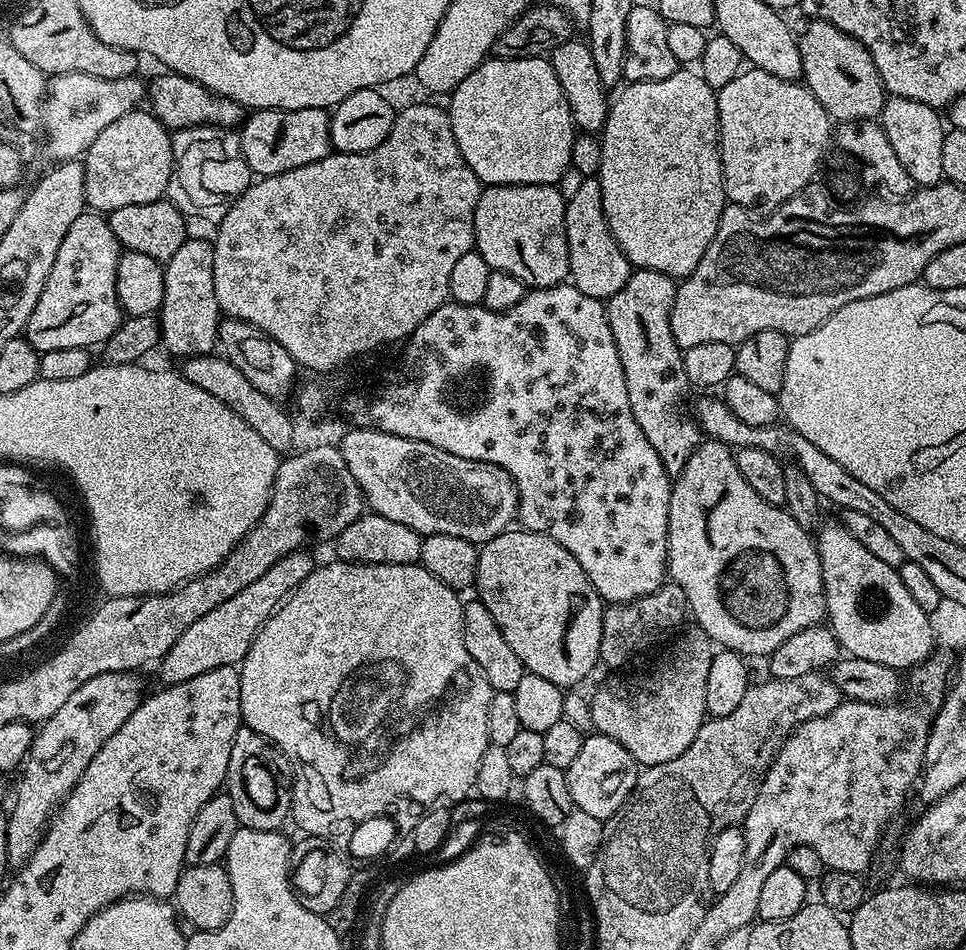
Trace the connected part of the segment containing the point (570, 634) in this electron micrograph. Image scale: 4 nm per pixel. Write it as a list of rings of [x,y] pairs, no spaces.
[[[509,530],[496,536],[482,545],[479,554],[474,592],[486,610],[494,614],[502,638],[510,642],[510,650],[514,650],[525,669],[538,674],[538,678],[546,678],[546,682],[554,682],[565,690],[580,686],[600,664],[606,604],[594,590],[590,578],[586,578],[582,566],[578,566],[578,558],[545,532],[527,530]]]

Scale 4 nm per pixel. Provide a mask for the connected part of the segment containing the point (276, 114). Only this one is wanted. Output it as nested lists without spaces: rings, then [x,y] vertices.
[[[257,108],[239,125],[238,135],[242,154],[257,177],[282,174],[286,170],[318,162],[333,151],[330,116],[323,108]]]

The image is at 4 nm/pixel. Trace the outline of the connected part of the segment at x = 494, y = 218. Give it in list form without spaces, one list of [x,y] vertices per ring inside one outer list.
[[[493,184],[485,187],[478,198],[478,206],[474,210],[474,238],[476,239],[474,250],[478,254],[482,254],[482,258],[486,258],[488,267],[493,272],[505,272],[506,274],[514,274],[514,278],[518,278],[518,282],[522,282],[525,289],[534,288],[552,288],[556,284],[565,283],[569,279],[568,274],[568,247],[566,246],[566,203],[565,193],[560,193],[561,189],[554,184]]]

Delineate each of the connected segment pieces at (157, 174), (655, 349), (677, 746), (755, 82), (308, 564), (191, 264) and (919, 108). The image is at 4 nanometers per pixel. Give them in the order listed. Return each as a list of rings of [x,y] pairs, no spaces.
[[[148,110],[122,114],[118,122],[110,122],[82,157],[84,165],[84,203],[101,214],[118,210],[118,206],[138,206],[138,202],[154,202],[168,191],[172,173],[172,137],[169,129]]]
[[[638,268],[626,286],[606,301],[610,334],[614,334],[614,346],[618,346],[618,358],[626,374],[626,394],[630,398],[630,410],[634,410],[634,422],[638,422],[638,430],[646,434],[646,442],[654,446],[658,458],[662,458],[662,466],[672,478],[679,474],[682,466],[686,466],[687,459],[702,439],[699,423],[690,415],[689,409],[688,412],[684,409],[684,395],[690,392],[690,385],[684,369],[684,353],[674,342],[670,330],[670,314],[676,301],[677,287],[677,281],[671,276],[658,270]]]
[[[689,627],[689,632],[679,633],[680,641],[672,648],[672,653],[657,666],[653,672],[644,672],[641,676],[624,676],[621,680],[612,680],[604,684],[596,693],[591,693],[592,727],[599,735],[614,738],[618,746],[626,746],[626,750],[636,759],[637,765],[647,766],[670,762],[670,758],[678,758],[690,742],[698,734],[706,719],[706,677],[710,674],[710,662],[714,645],[701,630]]]
[[[749,67],[742,70],[734,78],[734,82],[726,82],[716,92],[716,109],[718,110],[718,122],[720,123],[720,161],[722,162],[722,178],[724,179],[724,195],[727,203],[737,204],[739,208],[756,210],[755,208],[764,208],[760,210],[771,210],[781,208],[792,196],[797,196],[803,188],[809,187],[816,176],[816,167],[821,167],[822,161],[826,156],[826,149],[829,147],[834,131],[833,121],[828,115],[828,111],[814,98],[814,94],[808,88],[807,84],[795,80],[783,80],[774,78],[774,74],[766,74],[766,70],[761,68]]]
[[[301,550],[284,556],[266,574],[255,582],[250,582],[246,590],[238,590],[234,598],[226,598],[222,606],[214,606],[210,614],[198,618],[194,626],[186,626],[182,630],[182,638],[170,646],[170,650],[160,661],[160,684],[181,684],[190,678],[198,678],[198,674],[206,674],[206,670],[218,670],[222,666],[236,666],[246,658],[250,646],[261,626],[269,620],[276,610],[287,599],[289,593],[298,587],[312,573],[314,561],[311,551]]]
[[[189,238],[178,246],[174,258],[164,264],[164,304],[158,313],[163,351],[172,356],[207,356],[217,347],[222,319],[214,294],[213,241]]]
[[[889,95],[880,111],[878,123],[884,129],[886,138],[890,138],[890,146],[894,146],[894,154],[898,154],[898,162],[902,162],[902,170],[910,174],[913,185],[929,188],[931,184],[944,180],[942,142],[946,124],[937,109],[910,98]]]

